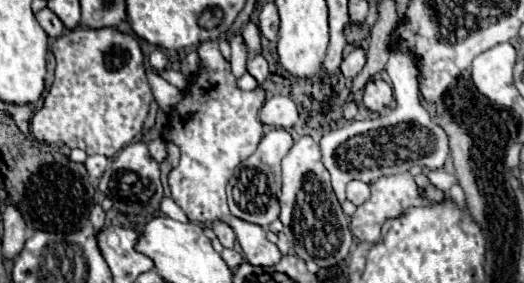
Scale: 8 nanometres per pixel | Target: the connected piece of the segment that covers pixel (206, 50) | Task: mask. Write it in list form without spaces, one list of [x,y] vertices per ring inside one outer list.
[[[202,42],[198,54],[202,60],[202,70],[192,80],[192,86],[184,92],[184,100],[170,112],[170,124],[166,128],[166,140],[176,142],[182,150],[178,168],[174,168],[168,176],[172,200],[182,208],[190,222],[228,222],[236,232],[246,260],[252,266],[274,266],[280,262],[282,254],[276,244],[266,240],[264,228],[234,218],[226,204],[226,184],[234,168],[256,150],[264,134],[258,110],[264,104],[266,92],[262,88],[252,92],[236,88],[236,78],[230,72],[230,64],[220,54],[218,42]]]

